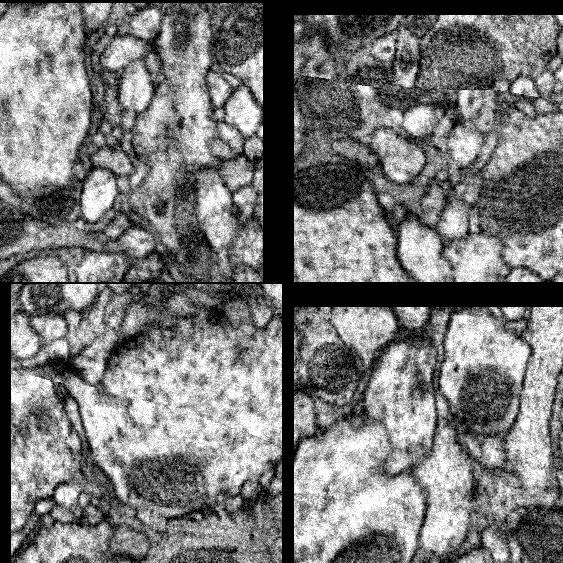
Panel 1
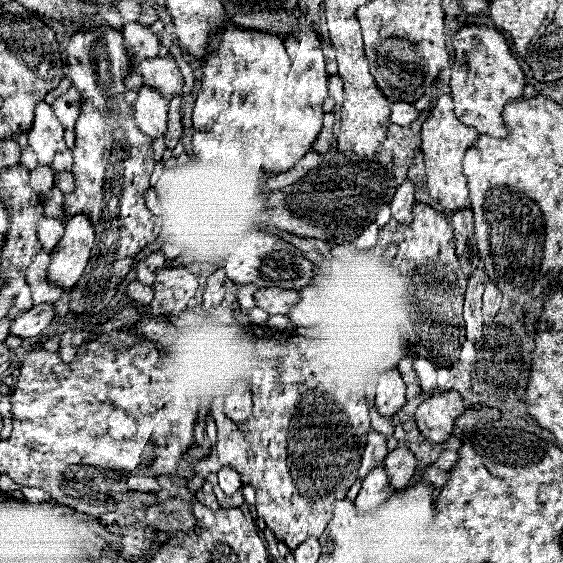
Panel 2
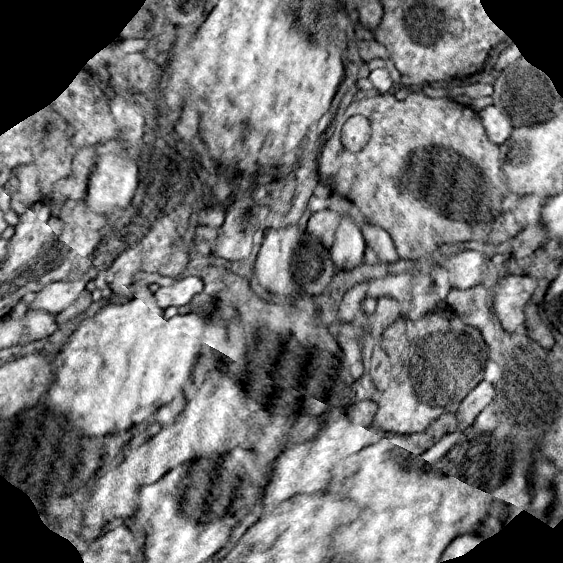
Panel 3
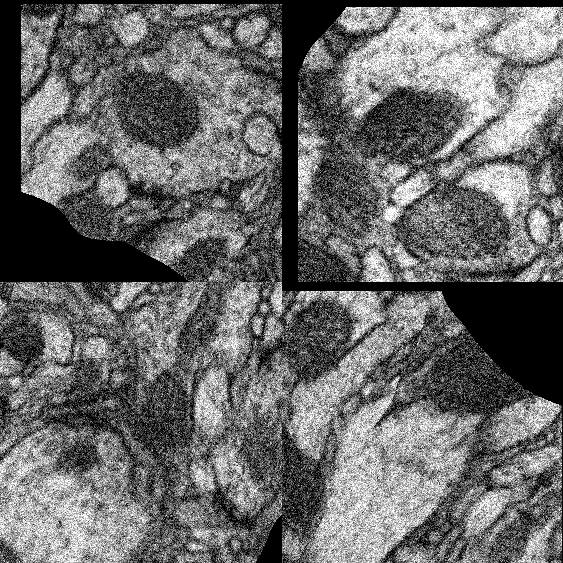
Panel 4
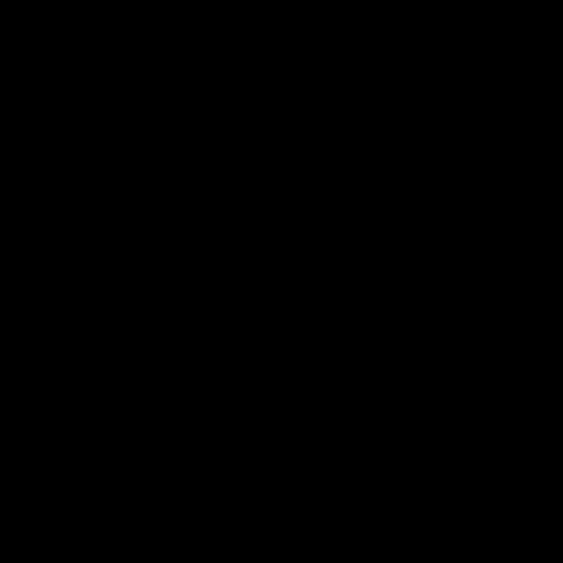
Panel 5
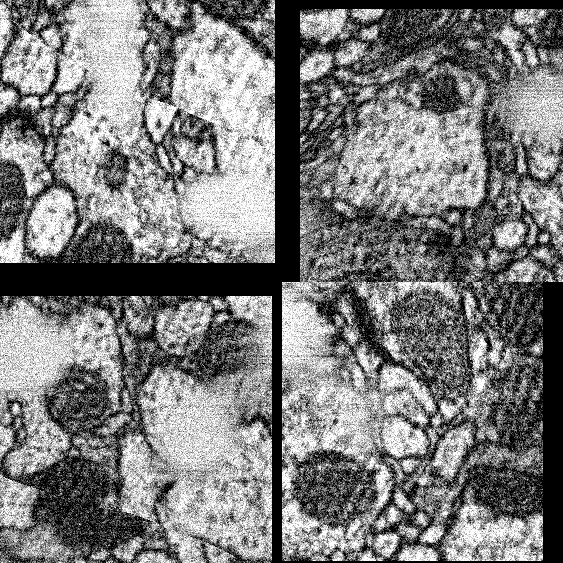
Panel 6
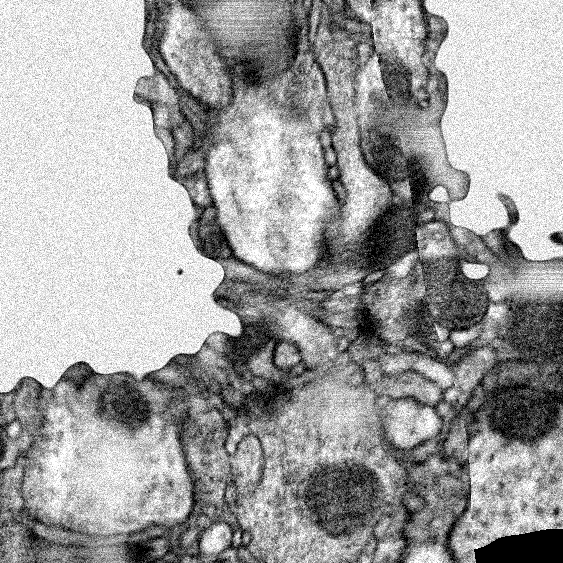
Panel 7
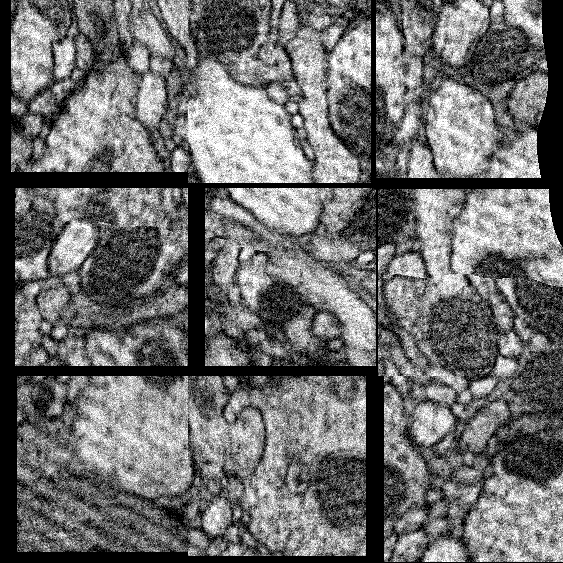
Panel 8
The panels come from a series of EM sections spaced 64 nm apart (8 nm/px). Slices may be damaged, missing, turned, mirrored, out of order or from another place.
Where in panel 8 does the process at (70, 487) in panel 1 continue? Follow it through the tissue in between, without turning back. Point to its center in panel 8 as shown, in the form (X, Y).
(219, 516)

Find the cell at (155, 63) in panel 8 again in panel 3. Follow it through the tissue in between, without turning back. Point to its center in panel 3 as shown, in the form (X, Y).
(38, 324)

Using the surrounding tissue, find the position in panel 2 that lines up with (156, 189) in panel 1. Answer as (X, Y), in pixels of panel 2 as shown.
(133, 212)

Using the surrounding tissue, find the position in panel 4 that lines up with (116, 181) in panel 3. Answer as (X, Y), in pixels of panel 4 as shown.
(208, 397)

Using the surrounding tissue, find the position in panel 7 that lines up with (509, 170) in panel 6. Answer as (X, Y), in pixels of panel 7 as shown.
(216, 480)

